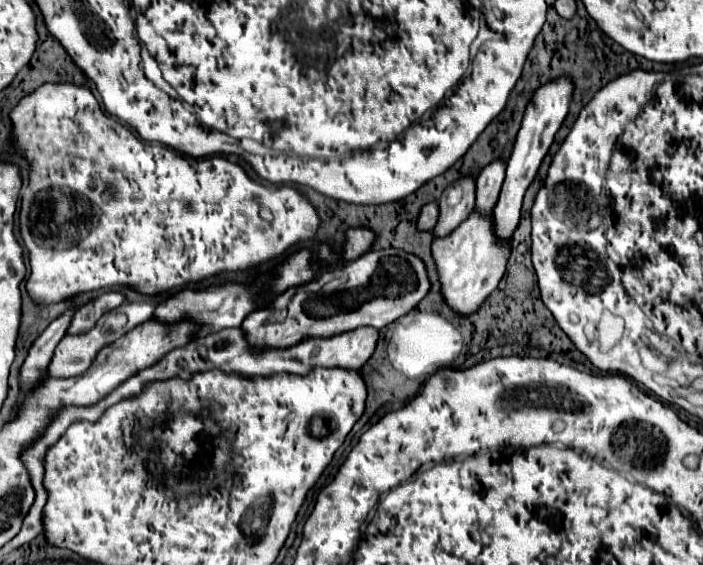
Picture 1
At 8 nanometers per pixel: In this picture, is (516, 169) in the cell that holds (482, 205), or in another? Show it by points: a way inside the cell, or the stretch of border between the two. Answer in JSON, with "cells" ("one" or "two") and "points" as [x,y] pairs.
{"cells":"two","points":[[492,212],[493,207],[495,207],[497,201],[499,200],[499,195],[501,194],[503,183],[505,182],[507,159]]}

